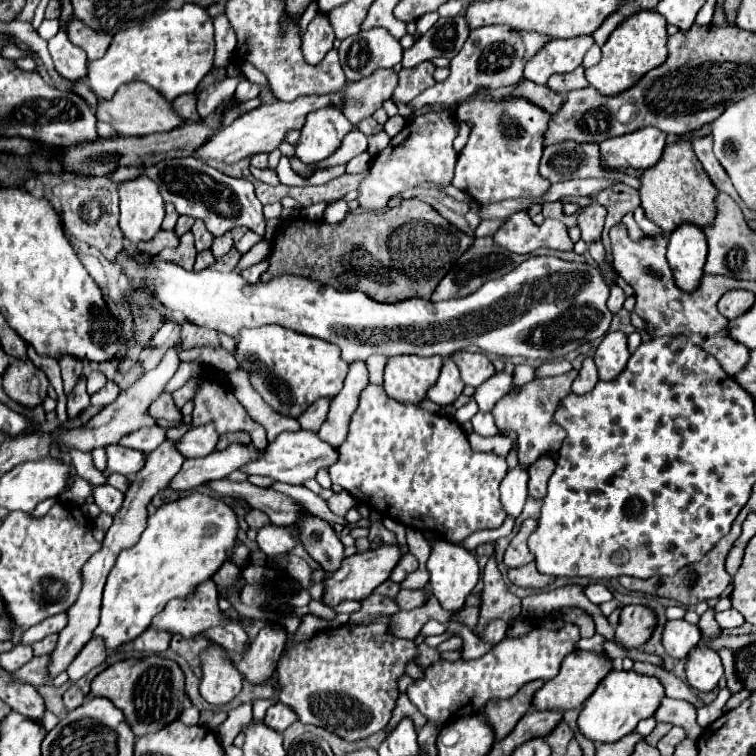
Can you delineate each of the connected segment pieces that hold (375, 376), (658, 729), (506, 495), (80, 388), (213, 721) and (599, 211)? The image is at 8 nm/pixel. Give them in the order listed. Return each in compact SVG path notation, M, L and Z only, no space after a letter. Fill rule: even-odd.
M372 355L372 357L368 357L366 365L368 365L368 373L370 373L370 383L372 385L382 385L384 383L382 371L384 371L384 365L386 365L386 357L383 355Z
M656 723L656 727L654 727L654 731L646 737L646 743L650 743L650 745L656 745L668 731L672 729L672 725L668 725L668 723Z
M518 463L514 469L510 469L500 485L500 491L502 491L502 505L504 505L504 511L512 517L518 517L522 507L524 507L524 501L528 497L526 493L526 483L528 483L528 471Z
M86 375L80 377L80 381L76 383L76 389L72 389L72 393L68 393L68 415L76 417L88 403L90 403L90 395L86 391Z
M202 711L200 713L200 725L216 731L226 721L226 717L228 717L226 711Z
M592 203L586 209L580 211L578 215L578 227L582 231L582 239L590 245L592 241L600 239L602 227L604 227L604 217L606 217L606 209L600 203Z

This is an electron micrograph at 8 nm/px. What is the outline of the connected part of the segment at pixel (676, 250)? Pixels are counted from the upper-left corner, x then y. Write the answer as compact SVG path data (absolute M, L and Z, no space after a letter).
M684 223L684 227L676 227L668 235L668 263L680 289L694 291L698 287L706 251L704 231L692 223Z

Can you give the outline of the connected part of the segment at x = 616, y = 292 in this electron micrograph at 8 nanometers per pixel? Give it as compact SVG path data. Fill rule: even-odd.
M612 283L610 285L610 299L608 299L608 309L612 311L612 313L618 313L618 309L624 305L624 301L626 301L626 295L624 295L624 291L616 285L616 283Z

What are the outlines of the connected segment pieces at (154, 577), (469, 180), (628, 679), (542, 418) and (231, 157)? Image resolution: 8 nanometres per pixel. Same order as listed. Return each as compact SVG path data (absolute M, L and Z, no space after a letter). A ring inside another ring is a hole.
M190 493L160 505L156 513L148 517L140 541L118 555L104 587L100 625L94 635L106 641L108 651L134 641L148 629L152 617L160 613L168 601L190 597L196 591L196 585L212 579L220 565L230 559L236 537L238 515L222 499Z
M478 89L468 101L464 101L458 107L460 121L472 123L470 139L464 145L464 149L458 155L456 171L452 185L460 187L470 195L472 201L486 205L496 203L504 199L520 199L520 197L542 197L550 189L550 181L544 181L540 177L540 157L544 149L544 129L548 129L548 117L552 113L544 113L538 105L532 105L532 101L520 101L518 97L504 97L504 99L492 99L486 89Z
M612 669L600 681L596 691L584 701L582 713L578 717L578 727L592 741L600 741L600 743L618 741L620 737L632 733L636 729L638 721L652 717L664 697L666 697L664 685L660 683L658 677L636 673L634 669L630 669L630 671Z
M570 371L558 377L546 377L542 381L530 381L526 385L520 387L520 391L516 395L508 395L502 397L494 409L492 409L492 417L496 421L498 429L514 429L518 433L518 459L522 465L530 467L536 459L540 459L542 455L548 455L552 451L558 451L566 433L562 427L558 427L552 421L552 415L560 403L560 399L564 399L570 391L572 391L572 381L576 379L578 371Z
M332 93L332 95L304 95L298 97L290 103L284 101L276 101L272 105L260 105L244 115L240 115L232 125L218 129L204 145L200 145L194 151L194 157L198 159L216 159L222 163L238 163L244 157L252 157L256 153L270 153L272 149L276 149L282 141L284 141L284 133L288 129L300 129L304 125L304 117L310 111L322 109L326 105L336 105L342 107L342 93Z

